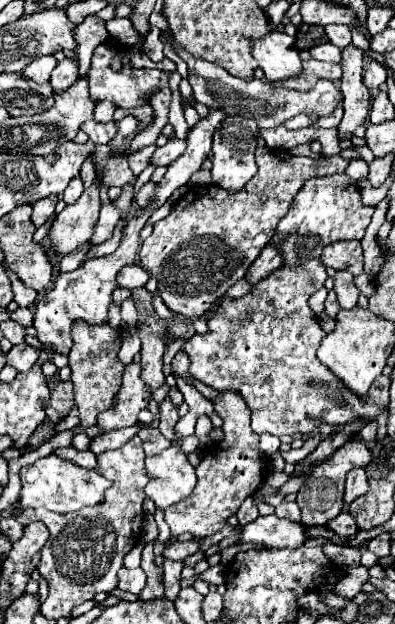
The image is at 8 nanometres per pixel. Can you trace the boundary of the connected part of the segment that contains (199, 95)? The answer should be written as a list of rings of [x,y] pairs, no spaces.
[[[170,30],[166,36],[168,36],[168,42],[172,44],[174,52],[188,64],[188,82],[194,90],[196,102],[202,102],[210,108],[222,108],[224,112],[228,112],[228,116],[238,114],[244,118],[252,118],[252,120],[256,120],[258,128],[282,126],[290,116],[296,116],[298,112],[316,112],[318,116],[328,116],[334,112],[334,108],[342,100],[340,90],[330,80],[318,80],[318,84],[310,92],[296,92],[296,90],[286,90],[286,88],[280,90],[280,88],[274,88],[274,86],[266,84],[264,80],[256,80],[256,78],[250,82],[238,80],[238,78],[230,76],[228,72],[222,72],[222,68],[218,68],[216,64],[194,58],[172,38]]]

